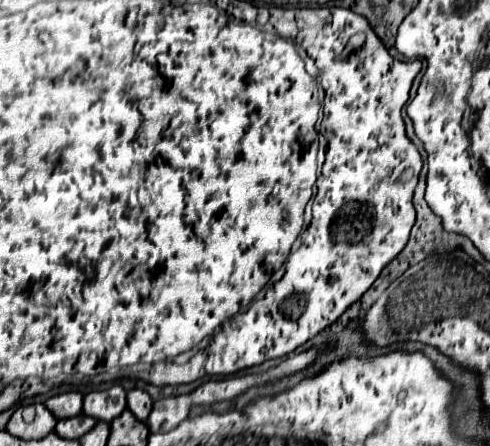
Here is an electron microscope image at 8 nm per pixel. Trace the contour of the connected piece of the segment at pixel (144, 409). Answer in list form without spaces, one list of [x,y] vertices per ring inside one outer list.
[[[131,389],[127,393],[127,407],[129,407],[129,411],[139,421],[147,421],[149,413],[151,413],[151,405],[153,405],[153,401],[151,401],[151,397],[149,397],[147,391],[143,391],[143,389]]]

